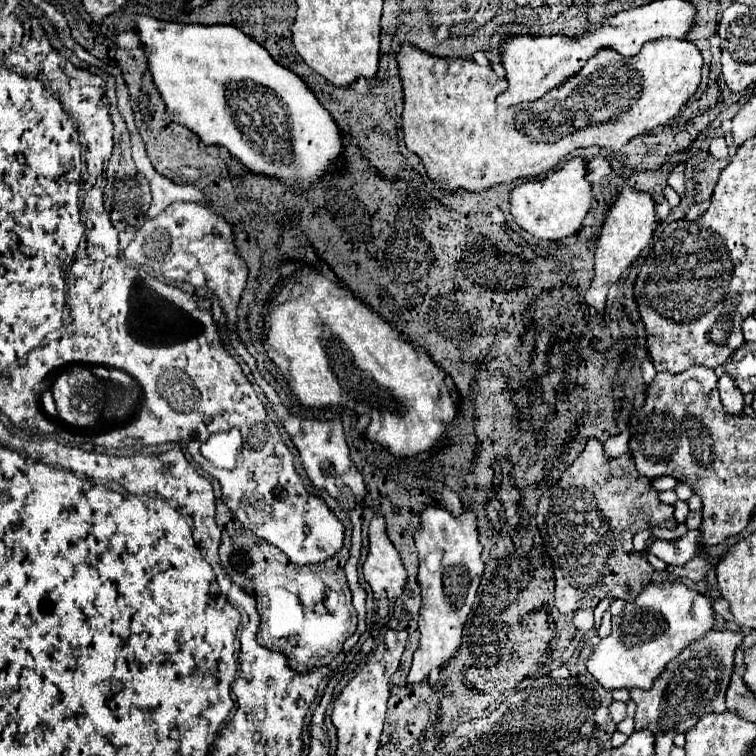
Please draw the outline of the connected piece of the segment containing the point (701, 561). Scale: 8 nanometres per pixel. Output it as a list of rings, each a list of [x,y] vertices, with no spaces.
[[[696,555],[692,561],[688,561],[688,563],[682,565],[682,567],[672,567],[672,565],[666,567],[666,571],[668,571],[670,575],[686,577],[686,579],[692,579],[692,581],[704,579],[710,569],[714,569],[714,565],[708,561],[708,557],[702,557],[702,555]]]

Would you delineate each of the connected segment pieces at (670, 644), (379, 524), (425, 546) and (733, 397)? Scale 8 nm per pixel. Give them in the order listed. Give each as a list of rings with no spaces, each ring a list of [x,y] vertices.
[[[650,583],[636,601],[626,603],[622,619],[616,617],[612,621],[612,633],[592,647],[586,669],[608,691],[620,687],[650,689],[666,663],[712,627],[714,611],[710,597],[688,589],[684,583]]]
[[[374,515],[374,519],[370,521],[368,537],[370,537],[370,549],[362,567],[364,577],[372,587],[374,599],[379,600],[386,591],[387,599],[393,606],[403,592],[408,575],[396,547],[386,535],[386,523],[382,515]]]
[[[426,505],[420,513],[420,529],[414,535],[414,541],[420,559],[418,581],[422,587],[422,609],[418,619],[420,645],[414,651],[412,669],[408,673],[410,683],[426,679],[434,667],[440,667],[458,651],[462,643],[462,627],[484,573],[484,561],[480,559],[482,545],[478,541],[476,513],[472,505],[464,505],[460,517],[454,517],[448,509],[438,505]]]
[[[724,373],[718,379],[718,391],[720,391],[720,401],[728,413],[732,413],[732,415],[742,413],[742,409],[744,409],[742,391],[738,391],[738,385],[734,383],[734,379],[730,375]]]

